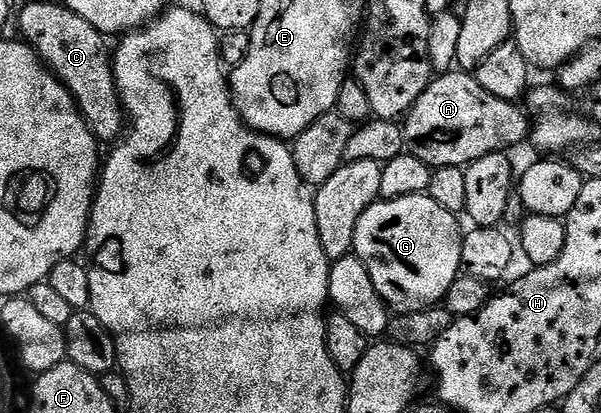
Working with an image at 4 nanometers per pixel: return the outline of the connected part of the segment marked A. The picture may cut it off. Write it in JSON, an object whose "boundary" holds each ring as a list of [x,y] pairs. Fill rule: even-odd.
{"boundary":[[[455,68],[448,74],[439,74],[424,88],[420,100],[401,123],[405,149],[412,156],[424,160],[431,168],[436,166],[471,166],[489,154],[510,152],[513,146],[528,138],[528,114],[518,102],[500,100],[492,92],[480,88],[473,73]]]}

